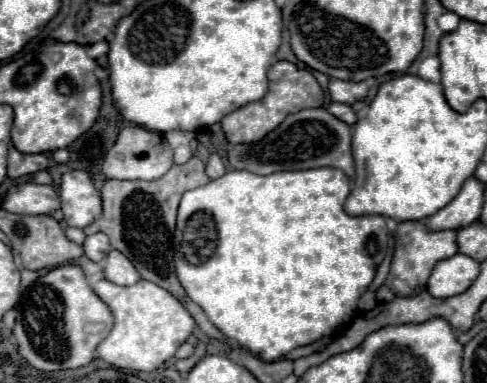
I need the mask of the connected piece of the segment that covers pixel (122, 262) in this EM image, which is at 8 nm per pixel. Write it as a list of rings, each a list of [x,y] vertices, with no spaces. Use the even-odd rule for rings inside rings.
[[[112,250],[106,258],[104,278],[120,286],[130,286],[140,280],[140,274],[134,270],[132,262],[124,254],[118,254],[118,250]]]

